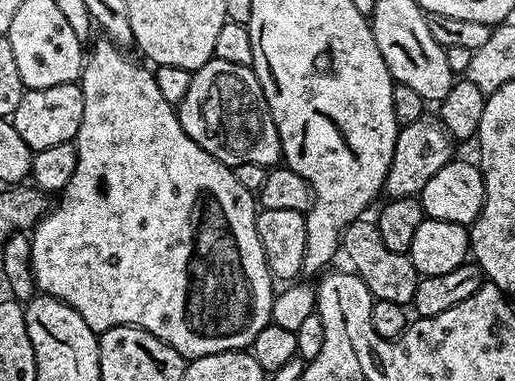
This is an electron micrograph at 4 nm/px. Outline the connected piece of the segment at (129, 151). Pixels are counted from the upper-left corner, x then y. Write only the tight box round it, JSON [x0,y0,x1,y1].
[29,39,276,359]

